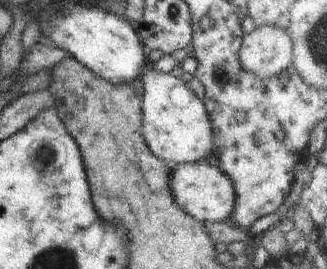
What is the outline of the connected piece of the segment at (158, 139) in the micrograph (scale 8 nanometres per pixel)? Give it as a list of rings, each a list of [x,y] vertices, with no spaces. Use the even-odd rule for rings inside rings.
[[[155,68],[142,75],[141,111],[142,136],[150,152],[169,165],[188,165],[198,161],[213,161],[216,155],[212,121],[203,100],[197,97],[190,85]]]

